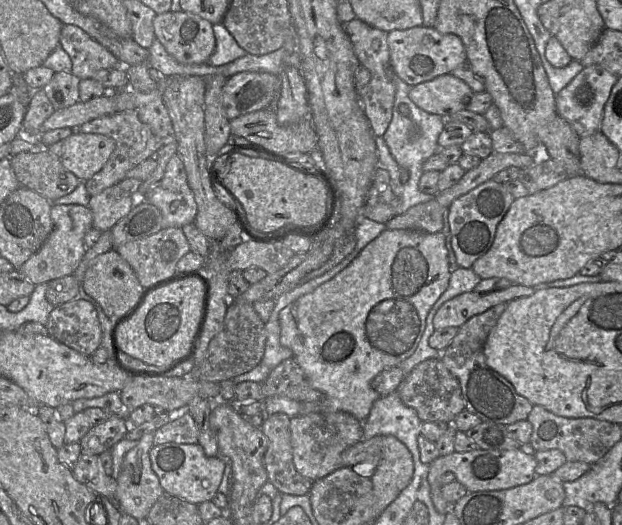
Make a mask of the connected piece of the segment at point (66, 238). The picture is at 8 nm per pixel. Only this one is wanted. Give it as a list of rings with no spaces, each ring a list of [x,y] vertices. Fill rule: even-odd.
[[[52,205],[53,229],[43,245],[19,269],[33,284],[48,283],[67,275],[73,275],[86,253],[84,236],[93,227],[93,216],[89,207],[82,205]]]

